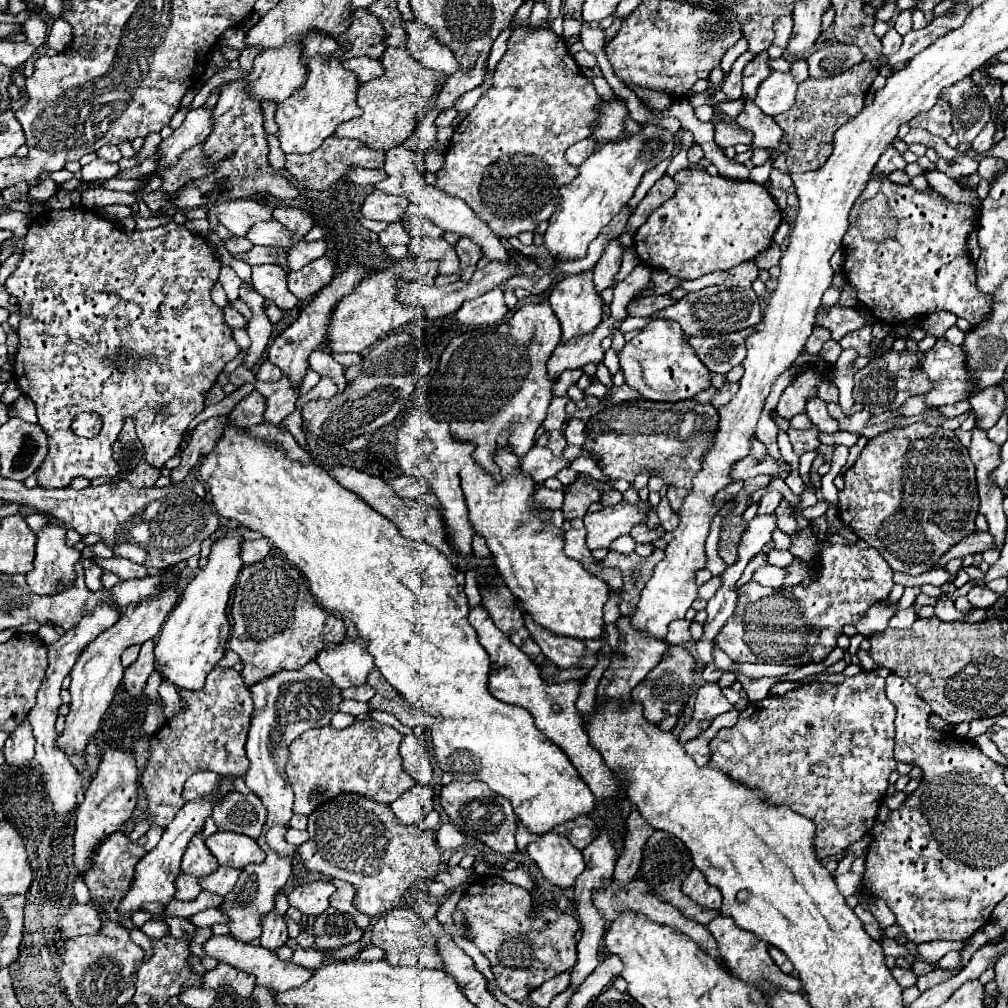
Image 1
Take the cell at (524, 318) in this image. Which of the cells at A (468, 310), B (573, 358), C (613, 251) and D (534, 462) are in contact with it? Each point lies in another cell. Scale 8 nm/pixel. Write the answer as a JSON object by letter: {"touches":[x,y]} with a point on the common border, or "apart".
{"A":{"touches":[484,326]},"B":{"touches":[547,361]},"C":"apart","D":{"touches":[527,451]}}

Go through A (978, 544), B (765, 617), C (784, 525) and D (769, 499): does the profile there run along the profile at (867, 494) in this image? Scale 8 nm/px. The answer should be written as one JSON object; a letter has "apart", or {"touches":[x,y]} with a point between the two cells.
{"A":{"touches":[952,546]},"B":{"touches":[878,553]},"C":"apart","D":"apart"}

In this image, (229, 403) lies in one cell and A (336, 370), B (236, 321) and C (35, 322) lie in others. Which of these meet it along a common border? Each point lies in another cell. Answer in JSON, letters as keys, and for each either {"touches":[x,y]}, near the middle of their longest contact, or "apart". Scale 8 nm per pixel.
{"A":"apart","B":"apart","C":{"touches":[194,417]}}

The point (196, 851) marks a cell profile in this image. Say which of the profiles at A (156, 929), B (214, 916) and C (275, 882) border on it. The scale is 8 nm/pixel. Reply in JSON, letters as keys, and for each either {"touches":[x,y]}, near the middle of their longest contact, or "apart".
{"A":"apart","B":"apart","C":"apart"}

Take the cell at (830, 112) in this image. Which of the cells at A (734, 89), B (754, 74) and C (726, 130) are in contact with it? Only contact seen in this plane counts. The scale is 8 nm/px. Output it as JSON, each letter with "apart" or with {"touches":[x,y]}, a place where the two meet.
{"A":"apart","B":"apart","C":"apart"}

